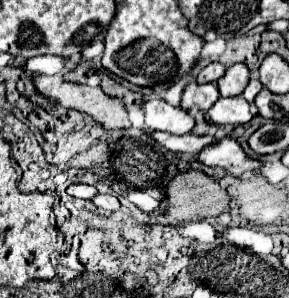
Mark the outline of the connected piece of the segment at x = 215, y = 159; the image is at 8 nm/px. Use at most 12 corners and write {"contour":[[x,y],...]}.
{"contour":[[234,138],[208,144],[196,160],[234,176],[256,170]]}

